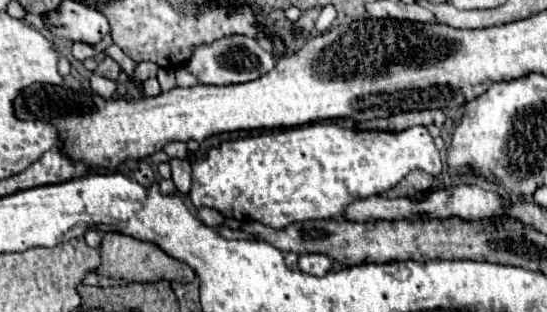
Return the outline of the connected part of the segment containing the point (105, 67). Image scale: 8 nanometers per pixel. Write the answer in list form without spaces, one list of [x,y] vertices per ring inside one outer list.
[[[106,57],[102,63],[98,63],[98,67],[94,69],[94,73],[98,73],[98,75],[104,75],[104,77],[108,77],[108,79],[118,79],[120,65],[118,65],[114,59]]]

